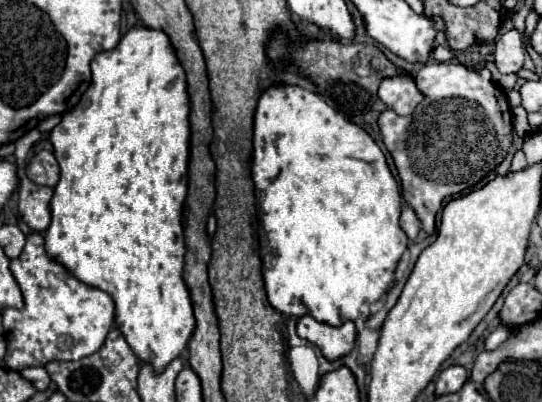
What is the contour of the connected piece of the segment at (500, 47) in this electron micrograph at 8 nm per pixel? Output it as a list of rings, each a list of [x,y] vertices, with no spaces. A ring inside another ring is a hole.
[[[516,29],[506,31],[496,41],[496,55],[494,63],[500,73],[518,73],[524,65],[524,47],[522,47],[522,35]]]

